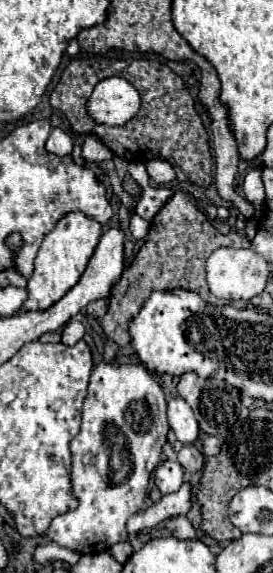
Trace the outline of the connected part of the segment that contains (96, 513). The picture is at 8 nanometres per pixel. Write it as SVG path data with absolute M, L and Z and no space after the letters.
M100 362L94 366L88 386L88 396L82 410L80 434L70 442L72 454L72 494L78 500L74 510L56 516L48 528L48 538L64 548L80 554L98 554L108 550L112 544L128 538L126 520L136 514L146 498L152 470L160 464L162 446L168 436L168 402L160 384L148 374L142 364L110 364Z

